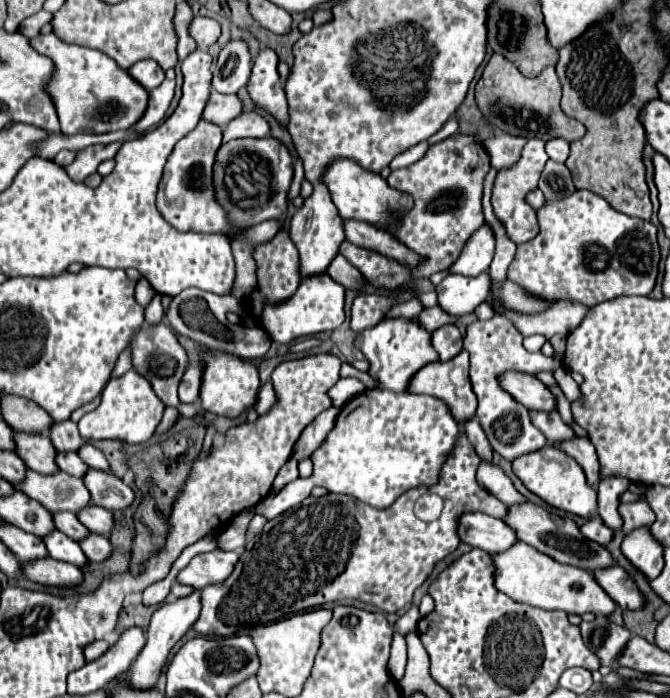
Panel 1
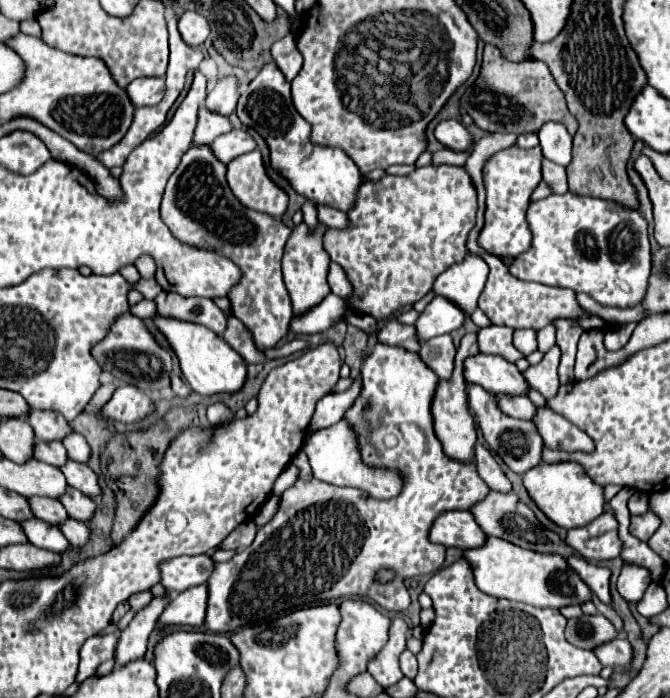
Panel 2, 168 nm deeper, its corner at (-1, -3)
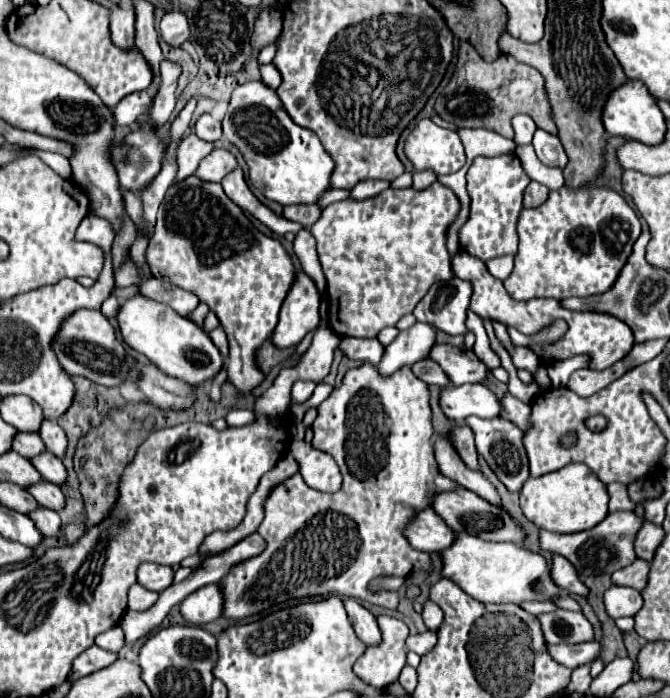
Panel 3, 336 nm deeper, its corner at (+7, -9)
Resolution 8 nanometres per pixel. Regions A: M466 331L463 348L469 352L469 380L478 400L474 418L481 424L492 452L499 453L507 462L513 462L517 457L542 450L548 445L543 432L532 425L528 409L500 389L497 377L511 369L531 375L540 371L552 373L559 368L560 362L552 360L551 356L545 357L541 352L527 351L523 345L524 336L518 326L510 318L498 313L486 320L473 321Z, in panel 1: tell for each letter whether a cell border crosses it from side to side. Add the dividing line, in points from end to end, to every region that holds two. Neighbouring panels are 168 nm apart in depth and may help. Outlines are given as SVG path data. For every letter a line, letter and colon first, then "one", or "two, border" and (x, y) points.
A: one

